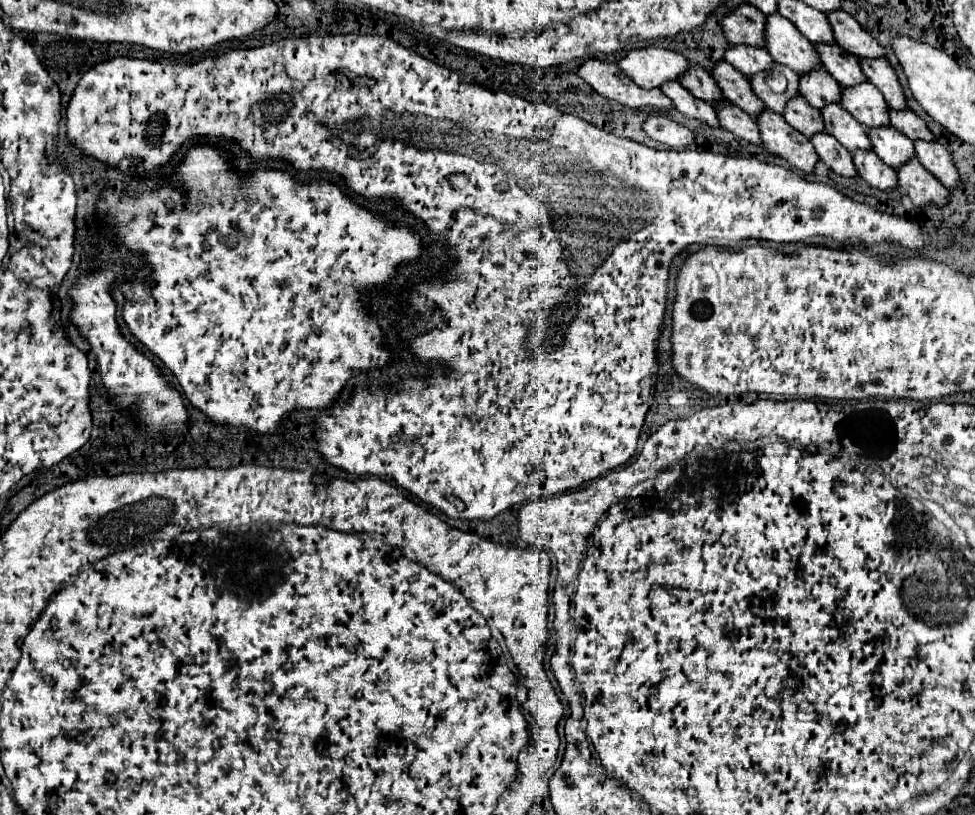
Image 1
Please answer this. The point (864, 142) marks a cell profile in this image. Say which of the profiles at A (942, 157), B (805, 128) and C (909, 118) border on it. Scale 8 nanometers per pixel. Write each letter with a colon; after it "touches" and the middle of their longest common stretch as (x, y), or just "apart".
A: apart
B: touches (823, 120)
C: apart

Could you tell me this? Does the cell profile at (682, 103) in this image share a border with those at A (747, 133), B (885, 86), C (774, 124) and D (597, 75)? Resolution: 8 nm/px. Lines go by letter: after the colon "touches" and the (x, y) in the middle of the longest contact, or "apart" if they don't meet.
A: touches (718, 117)
B: apart
C: apart
D: touches (668, 97)

